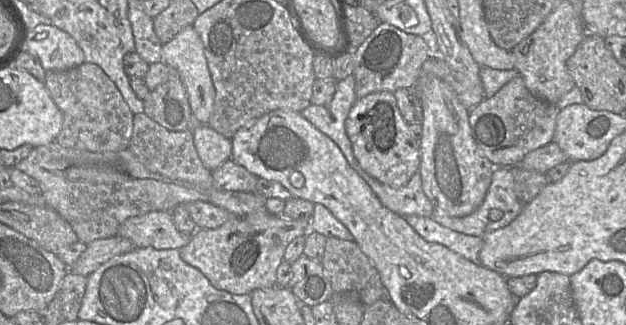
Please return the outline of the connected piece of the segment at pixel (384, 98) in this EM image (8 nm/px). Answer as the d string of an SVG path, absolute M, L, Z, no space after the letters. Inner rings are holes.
M376 92L357 99L345 121L353 153L360 167L372 178L392 188L408 184L420 170L420 144L404 120L392 92Z

